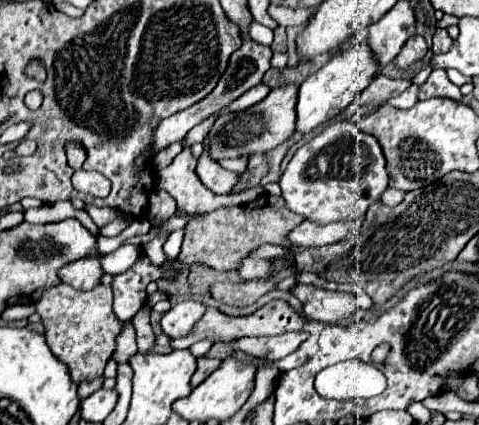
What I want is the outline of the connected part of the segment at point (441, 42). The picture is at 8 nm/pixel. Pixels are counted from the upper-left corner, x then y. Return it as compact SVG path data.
M437 29L437 31L435 31L435 37L433 37L433 45L431 45L433 53L435 53L435 55L437 55L437 53L447 53L447 51L451 49L451 45L453 45L453 39L449 37L447 29Z

